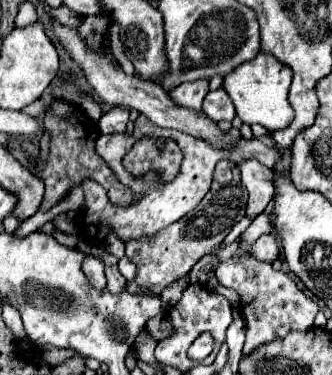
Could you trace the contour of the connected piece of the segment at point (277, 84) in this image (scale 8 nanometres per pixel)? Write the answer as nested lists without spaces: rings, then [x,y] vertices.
[[[260,52],[254,60],[240,64],[224,78],[224,90],[232,98],[236,106],[236,114],[240,116],[242,122],[260,124],[268,132],[276,132],[288,126],[288,122],[292,122],[294,118],[294,110],[288,102],[290,82],[292,82],[292,70],[272,54]]]

